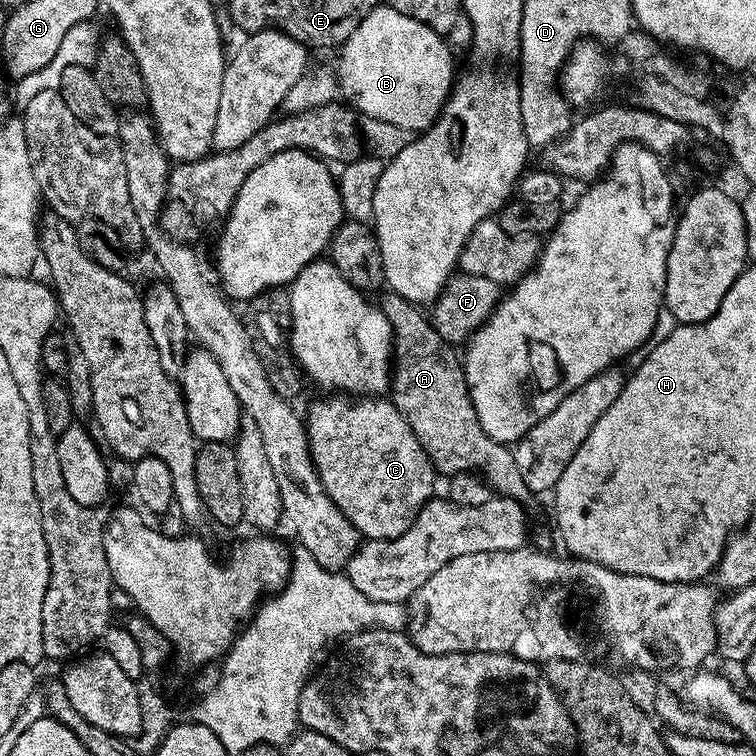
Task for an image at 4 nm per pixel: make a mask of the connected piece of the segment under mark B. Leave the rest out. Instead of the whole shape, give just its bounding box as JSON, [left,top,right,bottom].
[334,2,454,134]

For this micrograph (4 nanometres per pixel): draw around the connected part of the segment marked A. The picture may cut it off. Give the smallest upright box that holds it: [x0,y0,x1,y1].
[378,290,534,505]

